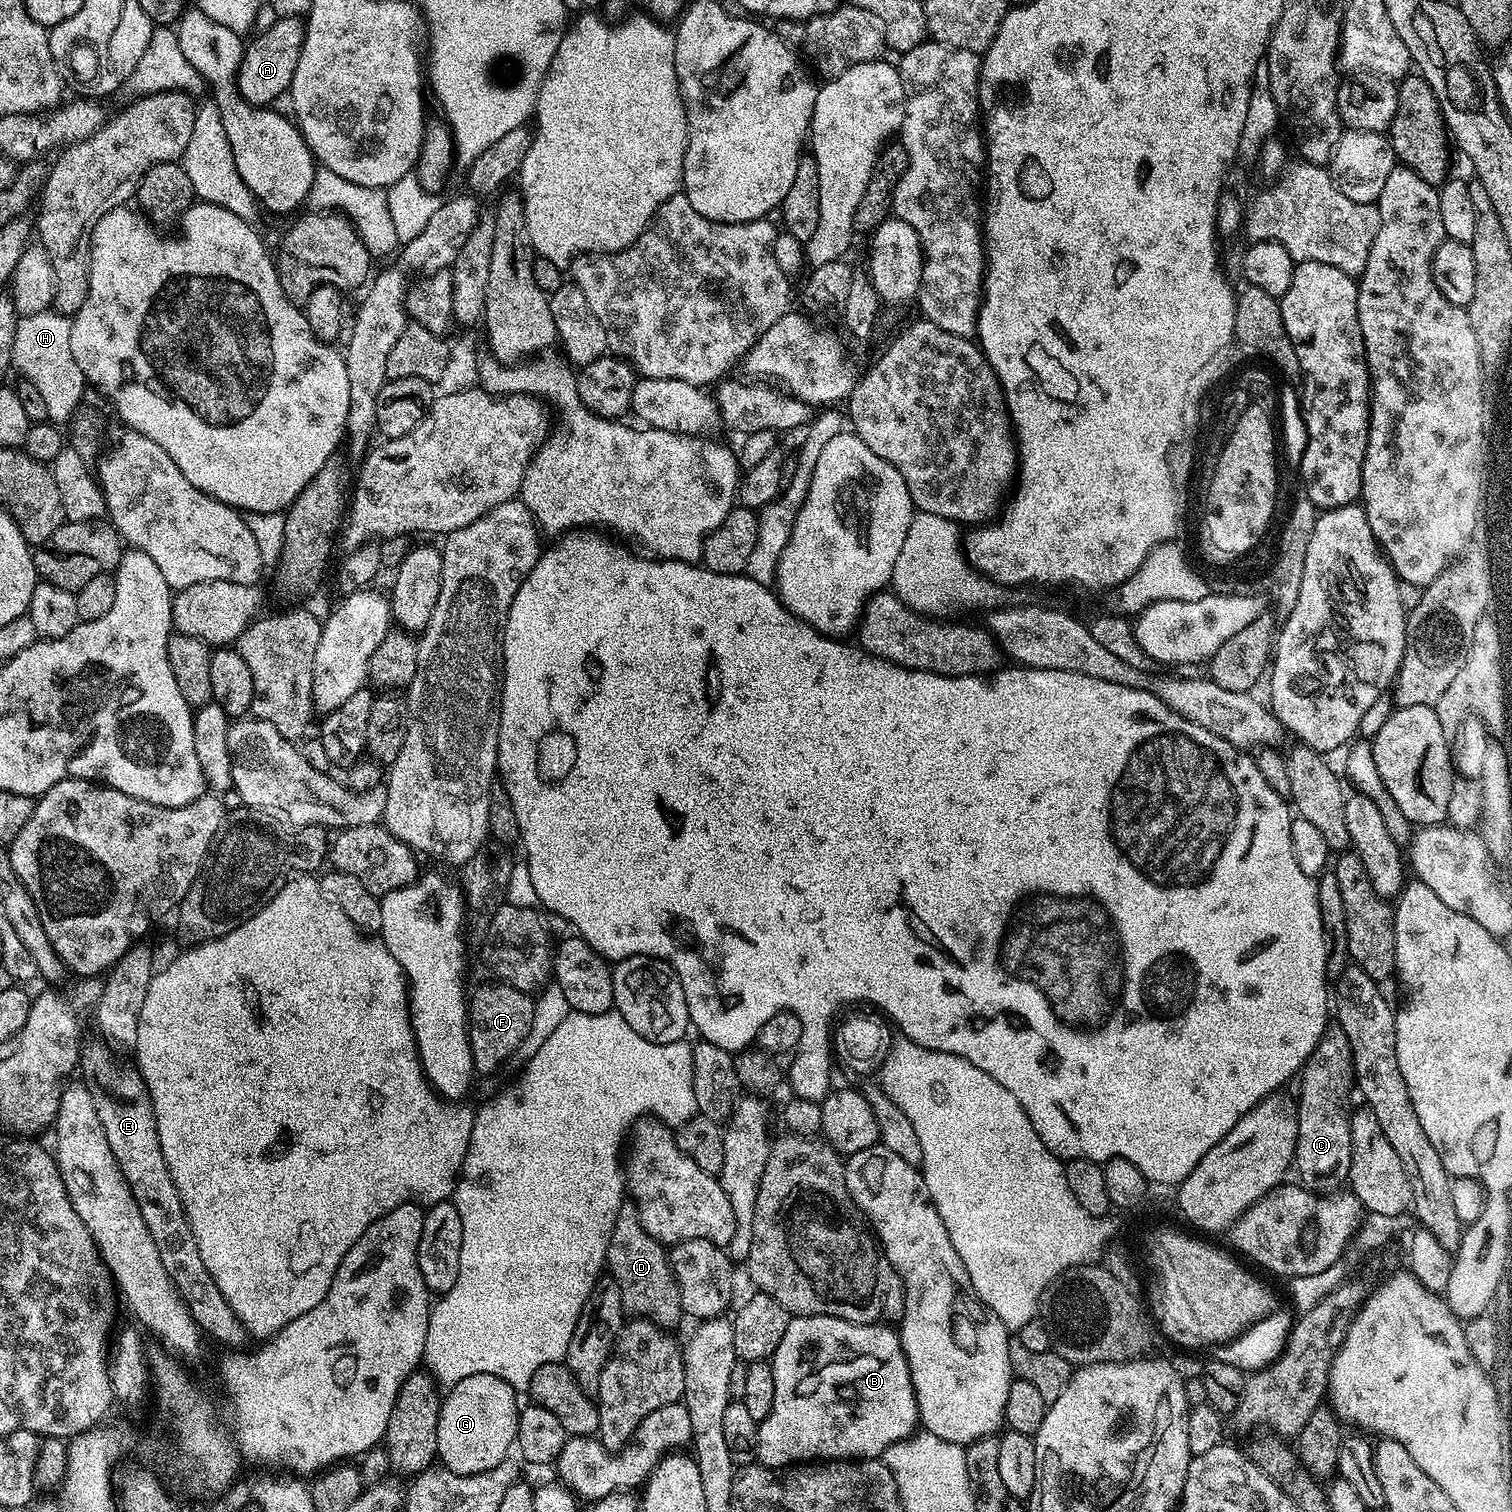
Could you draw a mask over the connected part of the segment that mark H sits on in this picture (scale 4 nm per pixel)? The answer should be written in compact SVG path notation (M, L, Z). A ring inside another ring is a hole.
M49 310L42 314L21 316L16 321L14 346L12 347L12 368L20 371L25 380L34 382L42 402L46 402L48 420L52 422L71 421L77 415L76 407L84 396L86 381L78 362L74 362L74 353L70 351L70 330L72 321L58 310Z

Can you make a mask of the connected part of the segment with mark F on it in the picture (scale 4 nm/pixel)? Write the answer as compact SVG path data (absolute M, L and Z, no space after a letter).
M484 984L468 1001L468 1041L472 1051L472 1066L477 1073L488 1076L508 1059L515 1057L519 1044L531 1028L533 997L509 984Z

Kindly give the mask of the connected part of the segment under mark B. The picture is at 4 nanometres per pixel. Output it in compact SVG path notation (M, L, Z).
M798 1316L789 1319L786 1334L782 1334L782 1342L778 1342L778 1350L770 1363L774 1370L774 1406L770 1406L770 1414L759 1421L756 1429L756 1460L765 1468L787 1468L801 1462L823 1462L825 1460L875 1460L883 1457L885 1450L894 1442L905 1440L917 1431L920 1415L916 1405L916 1391L910 1378L910 1370L906 1362L906 1354L902 1350L900 1333L895 1327L887 1328L887 1323L855 1324L833 1316Z

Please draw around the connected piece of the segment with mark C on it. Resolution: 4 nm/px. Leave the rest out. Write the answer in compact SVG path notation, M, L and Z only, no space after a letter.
M1329 1026L1324 1029L1324 1036L1314 1050L1309 1054L1307 1062L1299 1073L1300 1100L1296 1104L1296 1121L1298 1122L1298 1138L1296 1139L1296 1158L1294 1172L1297 1172L1299 1183L1309 1192L1331 1194L1343 1189L1348 1184L1350 1174L1350 1158L1352 1143L1350 1142L1350 1107L1348 1095L1354 1092L1354 1069L1352 1066L1352 1047L1346 1034L1339 1026Z

